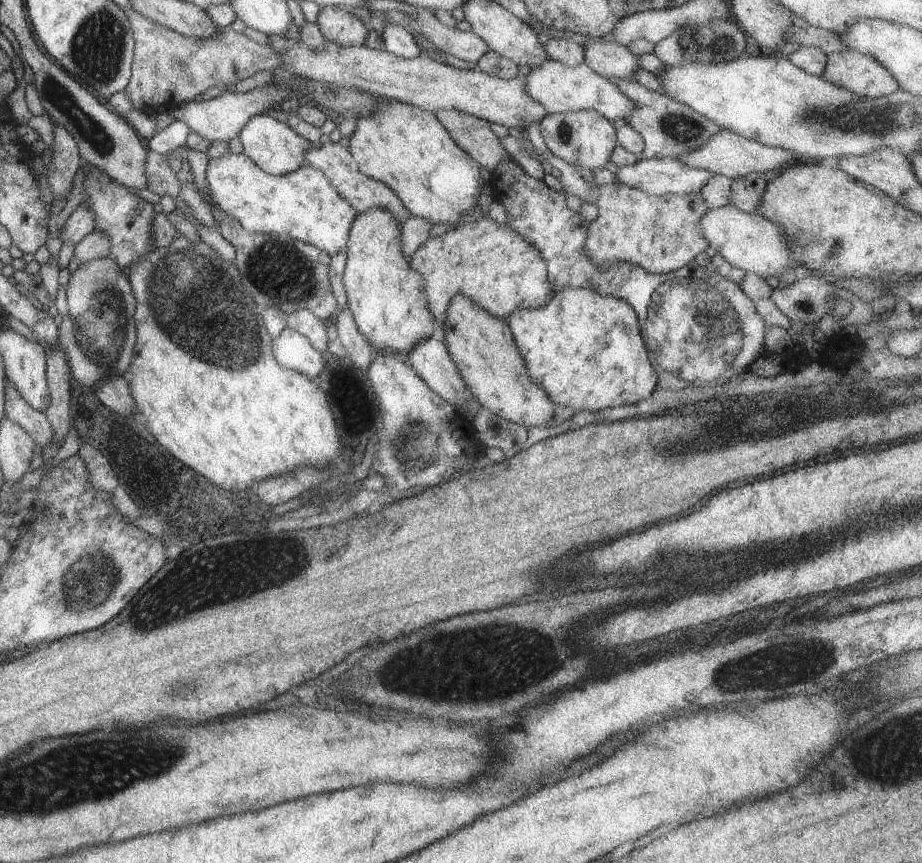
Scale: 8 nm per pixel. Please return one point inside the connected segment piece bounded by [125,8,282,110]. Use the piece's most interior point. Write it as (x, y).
(167, 66)

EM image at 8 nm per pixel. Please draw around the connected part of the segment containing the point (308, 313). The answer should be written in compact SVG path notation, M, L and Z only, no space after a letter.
M302 308L287 315L287 326L300 332L310 340L310 344L321 353L328 350L328 333L324 321L321 321L311 310Z

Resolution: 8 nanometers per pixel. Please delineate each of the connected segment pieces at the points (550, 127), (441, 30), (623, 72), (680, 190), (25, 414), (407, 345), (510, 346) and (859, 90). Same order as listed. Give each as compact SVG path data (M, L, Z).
M578 110L565 113L546 115L540 122L540 132L548 150L565 160L573 167L605 170L604 166L610 161L612 150L618 145L617 131L610 120L606 120L596 110Z
M418 9L417 12L414 12L414 16L406 16L402 10L372 10L372 12L382 12L386 16L387 23L400 26L400 28L404 28L404 30L408 30L412 34L420 34L420 36L428 38L444 54L451 54L462 60L470 60L477 63L489 51L488 44L475 32L462 32L461 30L456 30L456 27L445 26L438 21L438 18L430 9Z
M602 37L588 40L584 47L585 63L604 78L631 79L638 68L638 58L627 46L606 41Z
M659 157L658 159L643 158L636 164L619 167L618 172L615 174L616 181L630 188L636 188L636 190L640 190L644 194L650 194L650 196L662 196L663 194L684 196L684 194L692 194L692 192L696 194L696 192L700 192L702 186L712 176L715 176L715 174L712 174L710 170L688 168L684 162L670 157Z
M9 381L6 382L4 412L10 420L20 424L40 448L52 444L52 426L46 413L32 408Z
M370 208L366 212L358 213L350 227L343 282L358 330L370 342L372 348L407 355L416 344L434 334L436 319L428 308L428 300L424 294L424 278L410 266L404 254L401 226L400 220L394 218L394 214L386 208Z
M456 294L448 306L446 320L442 322L446 350L454 360L464 384L481 406L527 429L536 426L547 428L554 418L555 404L548 398L544 388L534 384L528 376L526 362L518 352L507 320L492 316L464 294Z
M855 50L828 55L822 78L858 96L880 98L899 89L896 79L880 62Z

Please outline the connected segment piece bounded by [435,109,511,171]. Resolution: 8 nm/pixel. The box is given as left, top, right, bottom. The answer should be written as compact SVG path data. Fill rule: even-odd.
M441 109L435 115L452 140L480 166L492 171L500 162L511 159L487 120L454 109Z

